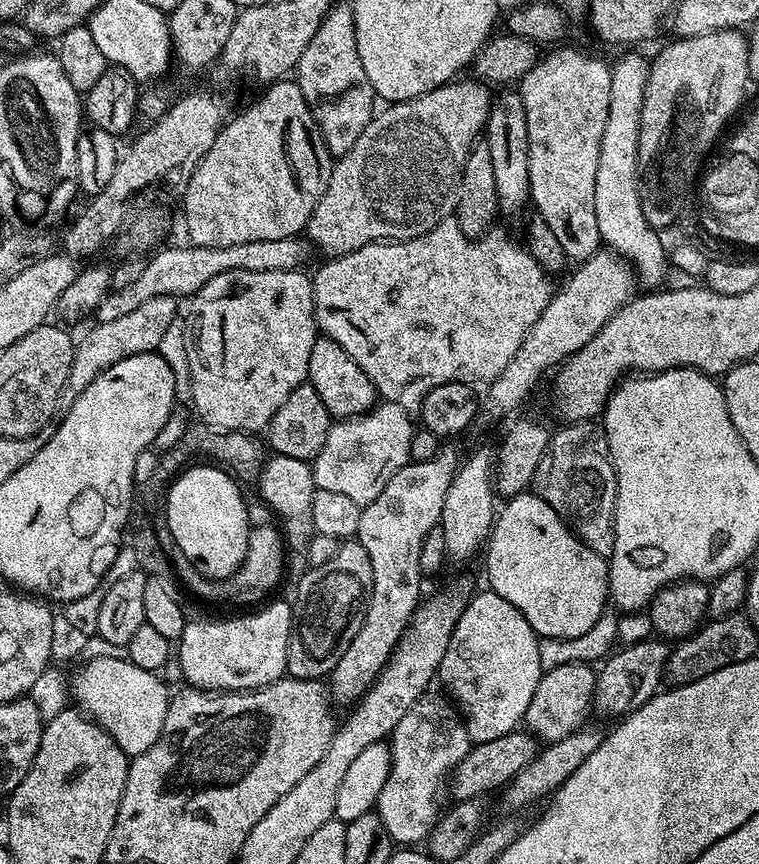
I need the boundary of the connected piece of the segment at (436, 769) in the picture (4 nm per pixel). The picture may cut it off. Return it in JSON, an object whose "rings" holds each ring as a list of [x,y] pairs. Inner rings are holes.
{"rings":[[[425,694],[418,702],[414,702],[414,706],[410,706],[410,710],[402,714],[402,722],[398,722],[390,737],[392,765],[390,774],[386,774],[386,786],[382,786],[382,794],[378,794],[374,810],[382,818],[382,826],[386,826],[393,845],[396,846],[420,846],[427,841],[432,827],[439,822],[442,809],[445,807],[444,796],[446,800],[452,769],[458,766],[458,762],[462,762],[462,758],[466,758],[470,747],[467,726],[464,725],[453,701],[444,694],[432,695]]]}

